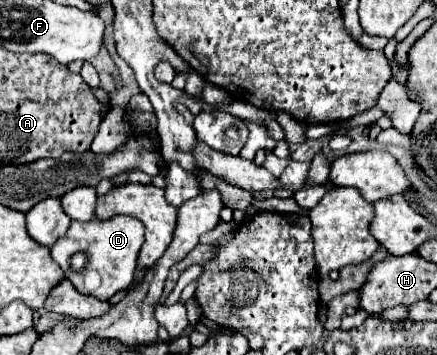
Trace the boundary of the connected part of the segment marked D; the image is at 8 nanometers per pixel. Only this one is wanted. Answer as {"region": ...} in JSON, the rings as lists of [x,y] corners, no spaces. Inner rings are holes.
{"region":[[[116,215],[106,221],[100,221],[100,219],[92,219],[86,223],[72,221],[64,239],[58,239],[50,247],[50,251],[54,261],[62,267],[66,277],[74,283],[74,287],[80,293],[92,295],[96,299],[110,299],[114,293],[132,285],[136,259],[138,259],[142,243],[144,243],[144,225],[140,223],[140,219],[130,215]],[[78,251],[88,255],[88,263],[80,271],[72,271],[70,259]]]}

